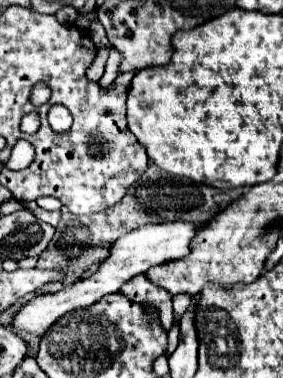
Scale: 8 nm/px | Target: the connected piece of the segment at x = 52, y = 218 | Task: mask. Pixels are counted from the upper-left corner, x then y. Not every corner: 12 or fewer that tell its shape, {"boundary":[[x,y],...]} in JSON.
{"boundary":[[37,207],[35,213],[41,221],[57,227],[61,211],[45,211]]}

